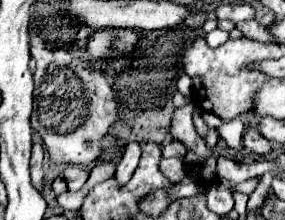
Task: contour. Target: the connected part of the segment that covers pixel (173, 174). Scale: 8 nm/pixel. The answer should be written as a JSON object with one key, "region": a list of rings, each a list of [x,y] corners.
{"region":[[[162,158],[160,169],[166,173],[166,177],[174,184],[179,183],[185,177],[185,171],[183,173],[182,161],[180,160]]]}

